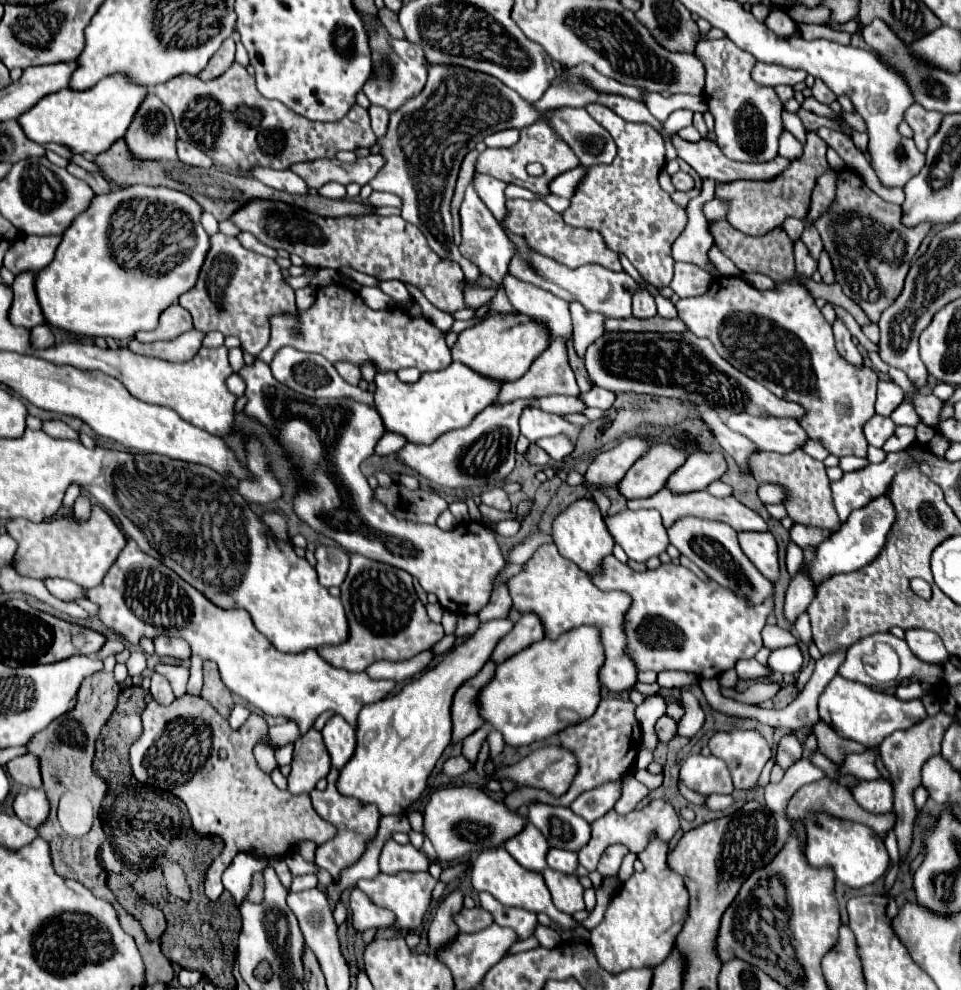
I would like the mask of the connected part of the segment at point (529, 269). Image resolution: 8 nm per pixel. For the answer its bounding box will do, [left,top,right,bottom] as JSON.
[507,232,639,318]

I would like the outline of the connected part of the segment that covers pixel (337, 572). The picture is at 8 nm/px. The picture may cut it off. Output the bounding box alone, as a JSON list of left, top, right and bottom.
[315,546,349,588]

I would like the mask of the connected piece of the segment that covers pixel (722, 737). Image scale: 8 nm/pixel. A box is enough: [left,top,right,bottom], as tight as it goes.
[709,730,771,788]

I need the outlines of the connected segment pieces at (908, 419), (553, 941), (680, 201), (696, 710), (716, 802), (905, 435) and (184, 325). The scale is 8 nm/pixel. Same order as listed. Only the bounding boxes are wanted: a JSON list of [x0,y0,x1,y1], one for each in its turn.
[[891,402,921,426],[535,926,559,948],[671,188,701,208],[677,690,705,738],[705,794,733,810],[883,428,915,452],[135,304,193,342]]

